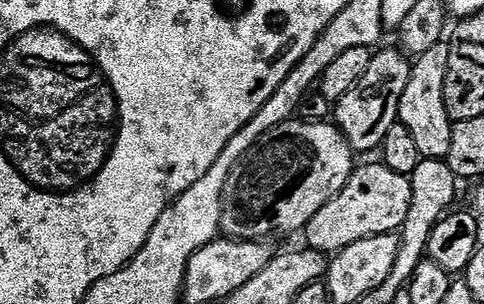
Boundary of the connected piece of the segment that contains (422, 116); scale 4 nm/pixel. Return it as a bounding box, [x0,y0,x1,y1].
[398,43,454,159]

